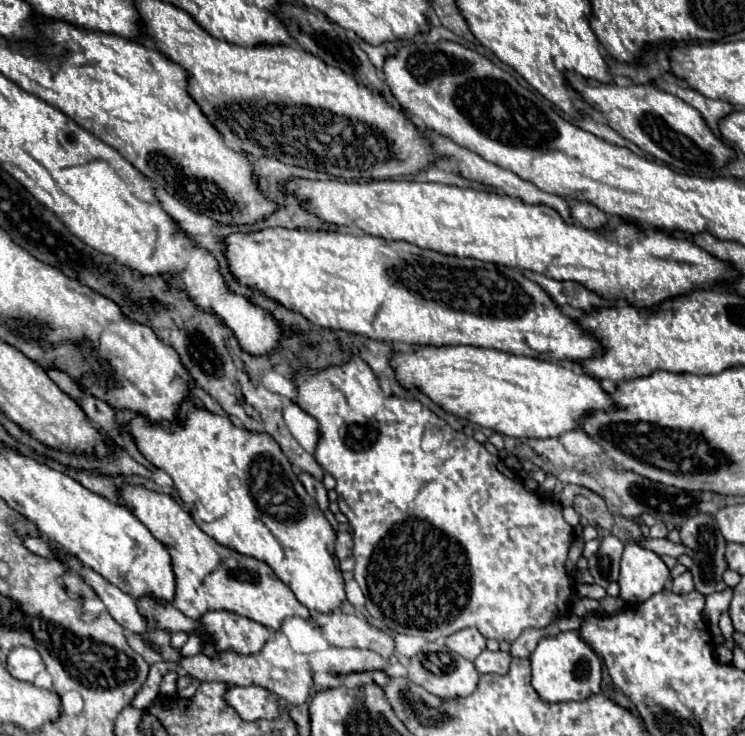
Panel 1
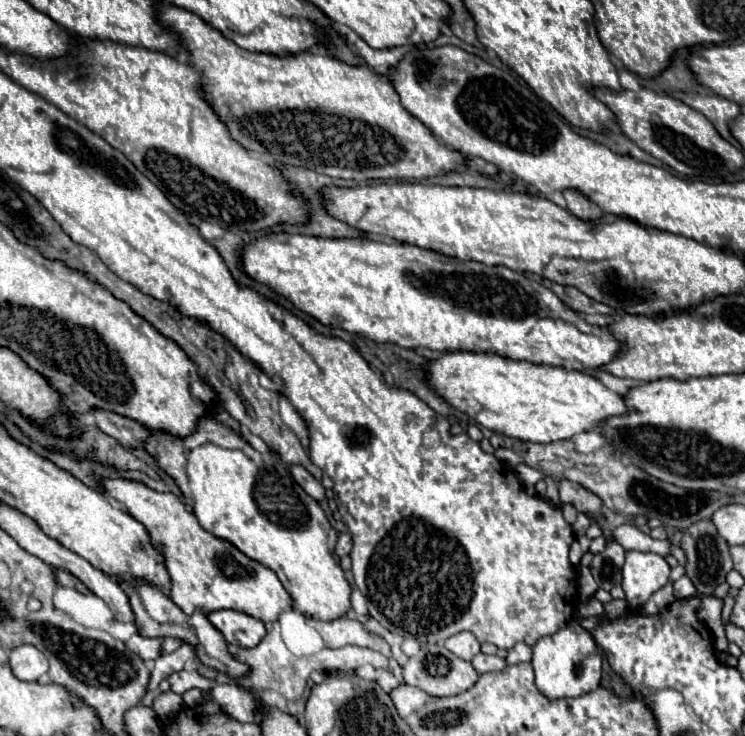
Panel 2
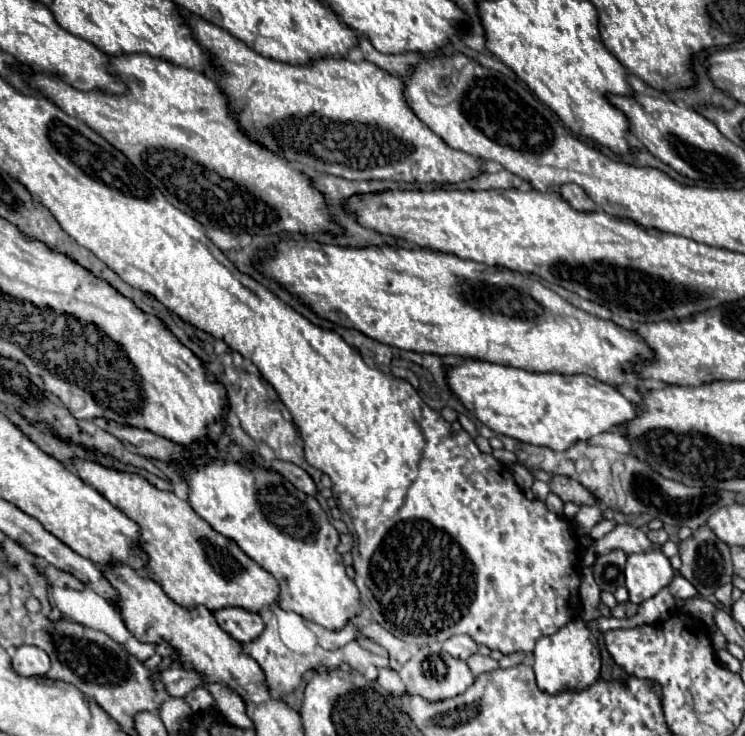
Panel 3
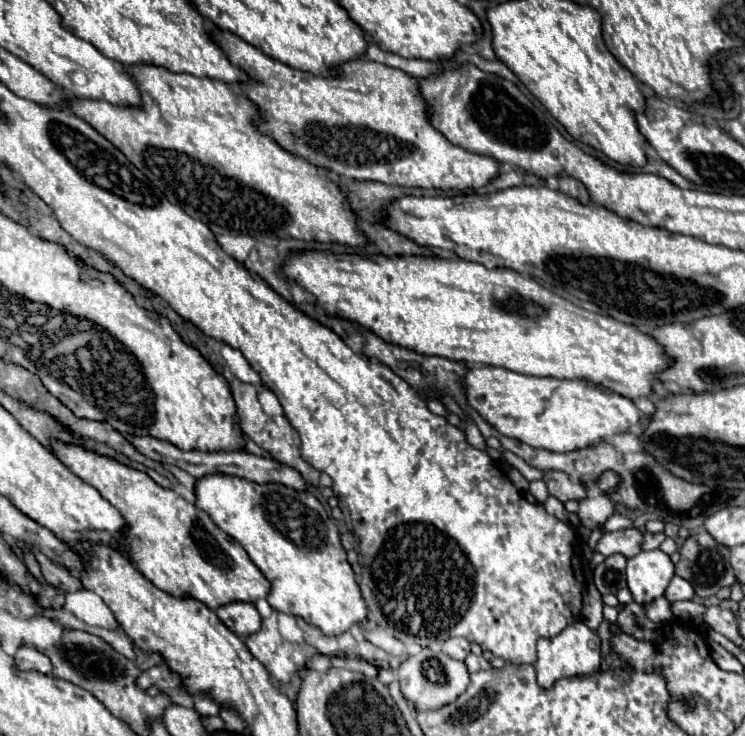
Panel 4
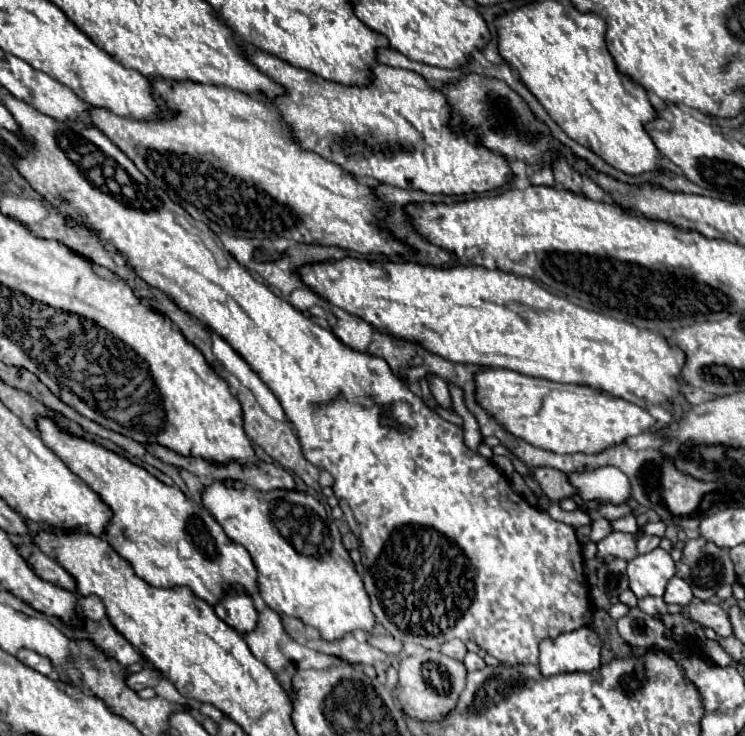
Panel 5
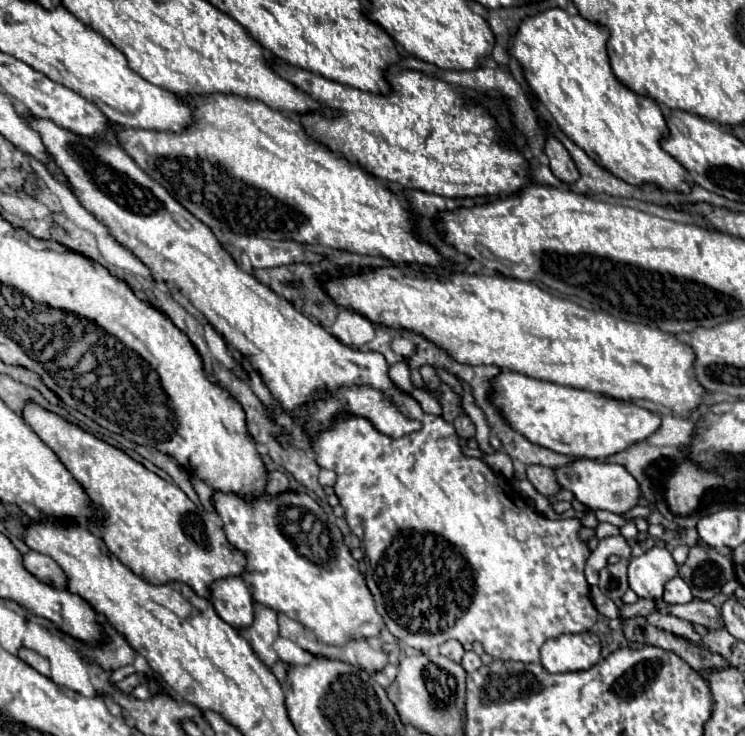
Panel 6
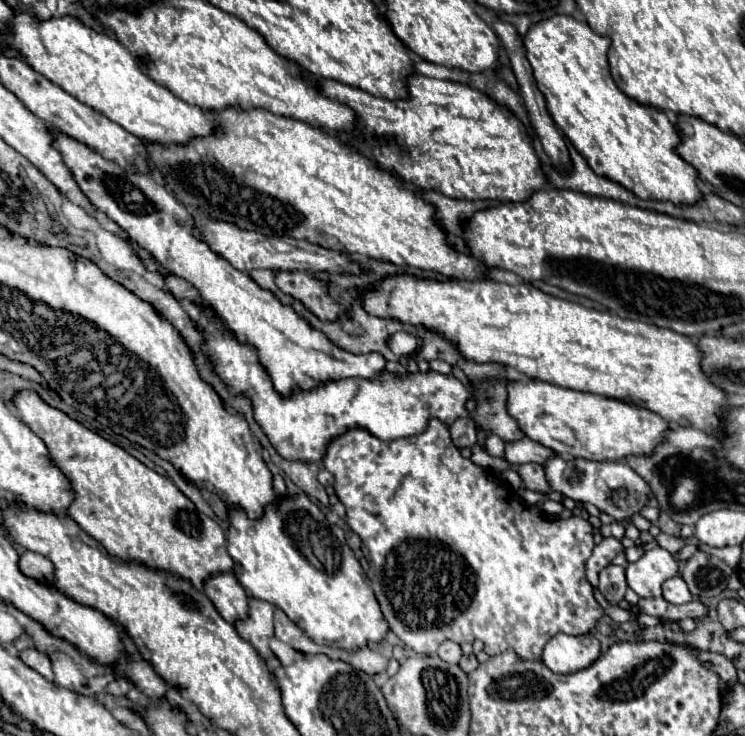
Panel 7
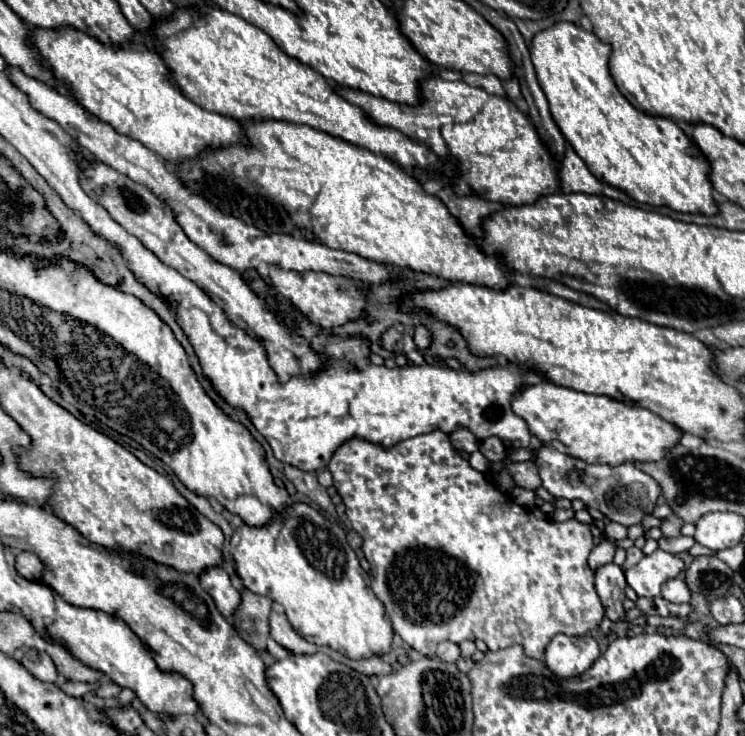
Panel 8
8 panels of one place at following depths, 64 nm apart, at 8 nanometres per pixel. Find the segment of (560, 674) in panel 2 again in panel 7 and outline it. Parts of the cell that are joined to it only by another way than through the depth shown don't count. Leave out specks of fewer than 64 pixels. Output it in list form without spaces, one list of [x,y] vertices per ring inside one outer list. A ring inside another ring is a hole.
[[[556,634],[542,652],[542,662],[556,674],[572,674],[588,668],[600,656],[600,642],[592,634]]]

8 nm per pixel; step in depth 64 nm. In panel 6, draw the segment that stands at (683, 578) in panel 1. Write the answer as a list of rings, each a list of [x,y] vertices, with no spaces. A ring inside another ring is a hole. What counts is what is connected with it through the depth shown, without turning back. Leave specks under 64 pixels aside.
[[[680,576],[672,578],[666,584],[666,588],[664,588],[664,602],[666,604],[686,604],[686,602],[692,602],[692,600],[694,600],[694,596],[692,596],[688,584]]]

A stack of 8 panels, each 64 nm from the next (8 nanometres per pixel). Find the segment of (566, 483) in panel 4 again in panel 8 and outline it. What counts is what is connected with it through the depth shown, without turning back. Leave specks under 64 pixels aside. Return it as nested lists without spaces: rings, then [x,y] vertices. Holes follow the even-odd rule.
[[[516,462],[516,464],[508,464],[506,468],[508,468],[508,472],[512,474],[512,478],[518,486],[528,488],[528,490],[538,490],[542,486],[540,474],[536,472],[534,462]]]

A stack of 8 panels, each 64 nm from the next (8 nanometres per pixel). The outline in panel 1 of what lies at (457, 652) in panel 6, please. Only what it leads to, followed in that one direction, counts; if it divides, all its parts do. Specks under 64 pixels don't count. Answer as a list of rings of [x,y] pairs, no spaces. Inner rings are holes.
[[[464,628],[464,630],[448,636],[446,646],[452,652],[458,652],[460,656],[464,656],[468,660],[474,660],[486,648],[486,640],[484,640],[484,636],[480,636],[480,632],[476,632],[476,628]]]

